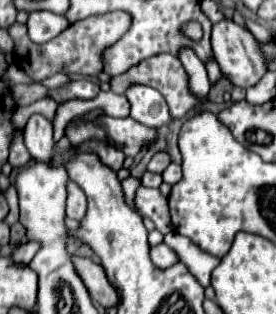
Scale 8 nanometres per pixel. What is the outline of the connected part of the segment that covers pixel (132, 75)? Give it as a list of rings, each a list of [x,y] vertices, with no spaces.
[[[167,54],[151,56],[151,58],[143,60],[143,62],[139,62],[137,66],[129,68],[125,74],[111,78],[111,90],[113,90],[115,94],[125,92],[125,90],[127,90],[129,86],[133,86],[133,84],[145,84],[145,86],[151,86],[151,88],[159,90],[159,92],[163,94],[163,98],[165,98],[165,102],[167,102],[167,106],[169,106],[169,114],[171,114],[173,118],[181,118],[181,116],[185,116],[189,110],[193,110],[193,108],[197,108],[199,104],[203,104],[201,100],[197,100],[197,98],[189,92],[189,86],[187,86],[187,72],[183,70],[183,64],[181,64],[179,58],[175,58],[175,56],[167,56]]]

